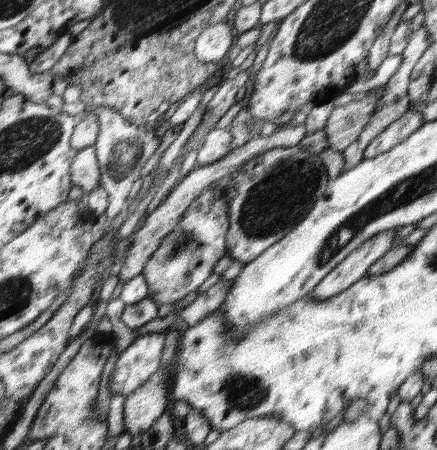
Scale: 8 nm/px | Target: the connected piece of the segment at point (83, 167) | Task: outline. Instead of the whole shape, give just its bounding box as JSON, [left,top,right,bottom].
[70,146,100,196]

